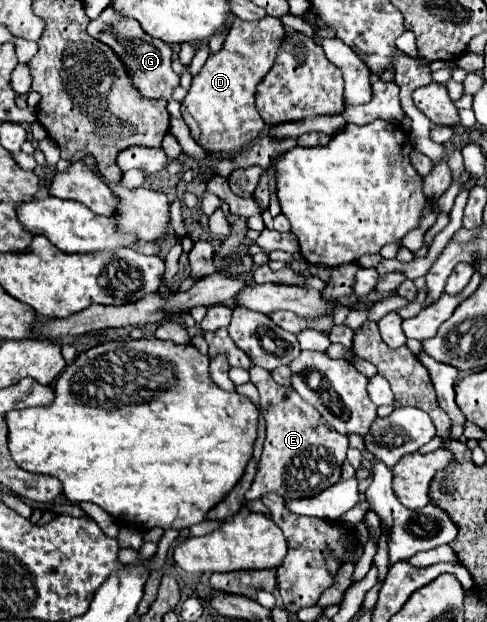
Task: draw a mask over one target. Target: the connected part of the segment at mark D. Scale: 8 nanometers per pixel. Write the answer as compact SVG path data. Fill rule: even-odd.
M267 16L267 20L261 22L243 22L235 18L223 48L209 56L201 72L193 78L189 92L181 102L181 112L191 136L207 152L233 154L259 138L265 122L255 108L255 88L273 68L283 40L285 28L279 18Z

